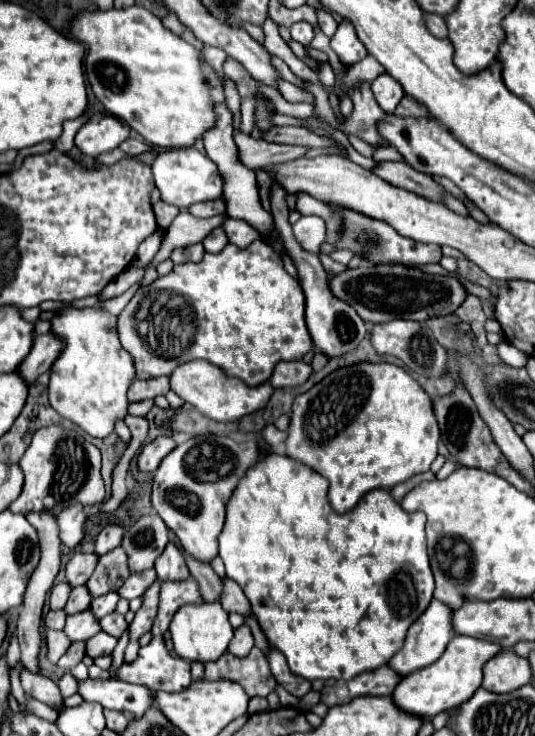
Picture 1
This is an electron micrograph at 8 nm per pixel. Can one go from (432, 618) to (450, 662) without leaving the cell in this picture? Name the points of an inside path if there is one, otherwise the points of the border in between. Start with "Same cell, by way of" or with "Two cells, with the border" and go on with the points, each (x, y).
Two cells, with the border (403, 677), (411, 674), (414, 670), (421, 670), (437, 662), (455, 635)

